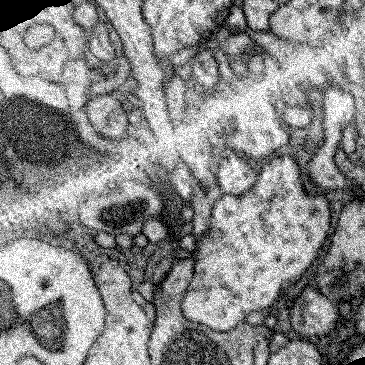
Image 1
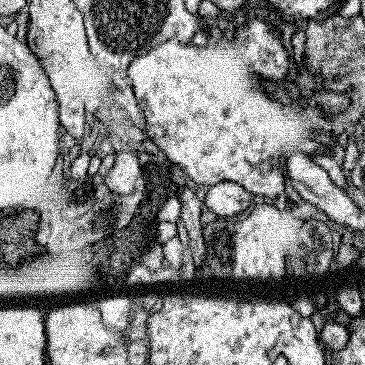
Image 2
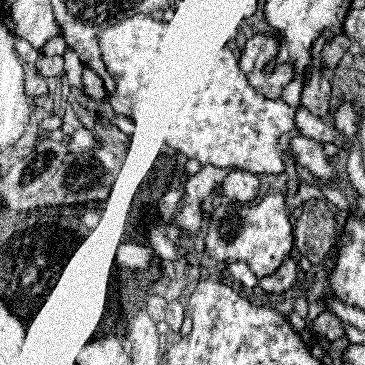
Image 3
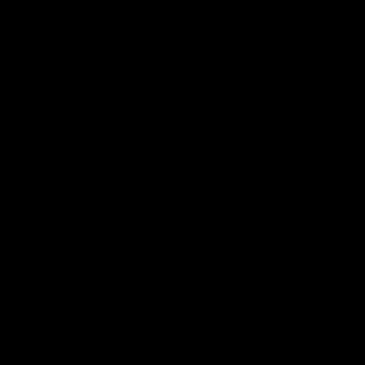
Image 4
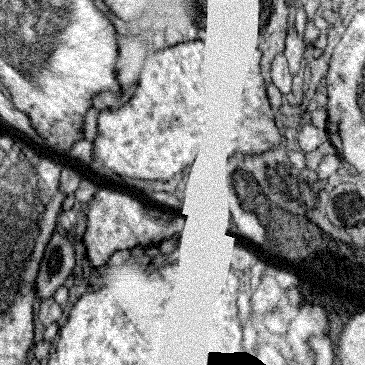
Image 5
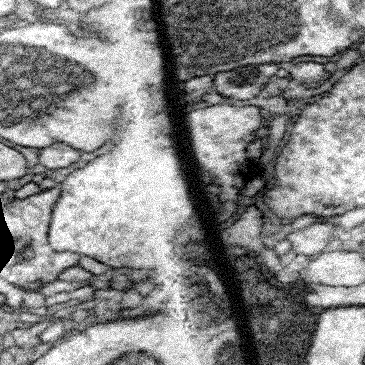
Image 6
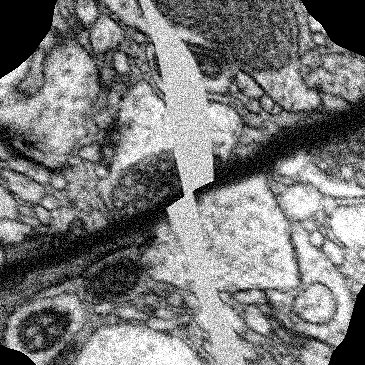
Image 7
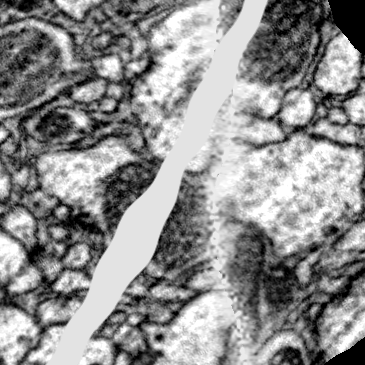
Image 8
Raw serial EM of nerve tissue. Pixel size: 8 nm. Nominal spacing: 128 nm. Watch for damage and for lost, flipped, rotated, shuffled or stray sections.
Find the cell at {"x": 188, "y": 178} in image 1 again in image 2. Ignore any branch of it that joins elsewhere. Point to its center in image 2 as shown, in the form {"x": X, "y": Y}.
{"x": 170, "y": 212}

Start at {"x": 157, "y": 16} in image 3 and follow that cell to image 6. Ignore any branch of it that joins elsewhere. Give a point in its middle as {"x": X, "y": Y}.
{"x": 24, "y": 224}

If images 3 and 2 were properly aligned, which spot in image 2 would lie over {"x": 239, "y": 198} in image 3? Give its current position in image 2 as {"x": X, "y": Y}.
{"x": 226, "y": 213}

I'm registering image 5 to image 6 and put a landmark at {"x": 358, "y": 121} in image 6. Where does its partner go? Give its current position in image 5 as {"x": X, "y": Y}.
{"x": 101, "y": 354}

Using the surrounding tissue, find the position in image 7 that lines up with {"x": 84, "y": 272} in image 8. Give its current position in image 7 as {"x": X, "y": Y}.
{"x": 56, "y": 178}

